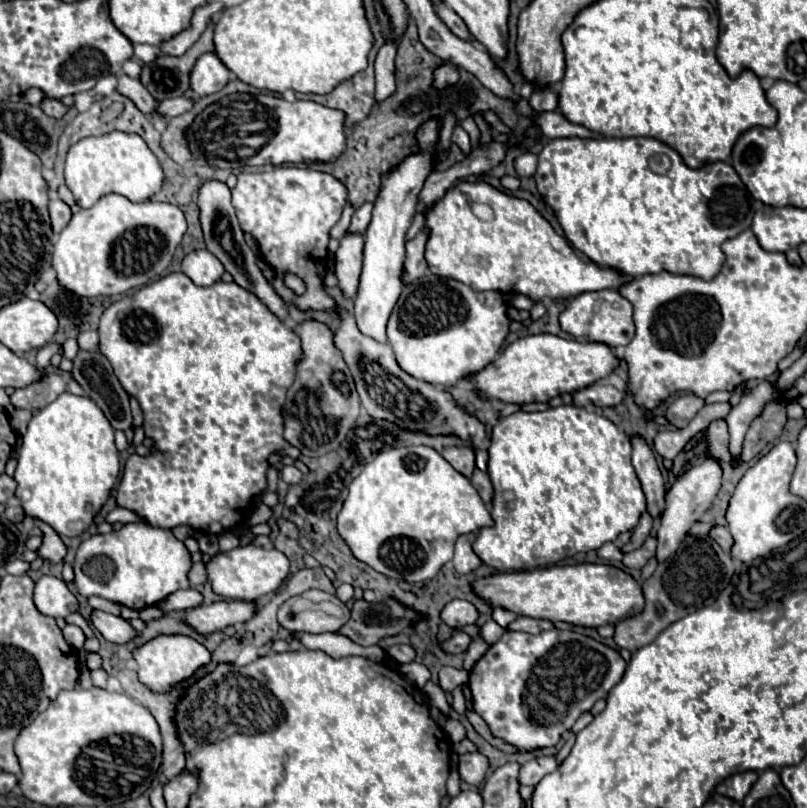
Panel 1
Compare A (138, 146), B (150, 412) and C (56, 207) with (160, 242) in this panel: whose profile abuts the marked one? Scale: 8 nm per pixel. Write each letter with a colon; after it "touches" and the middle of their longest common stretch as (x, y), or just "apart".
A: touches (119, 195)
B: touches (144, 285)
C: touches (64, 225)

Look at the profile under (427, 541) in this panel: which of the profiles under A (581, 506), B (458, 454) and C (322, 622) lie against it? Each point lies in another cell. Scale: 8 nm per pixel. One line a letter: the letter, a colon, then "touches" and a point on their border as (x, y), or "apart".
A: touches (491, 519)
B: touches (454, 467)
C: apart

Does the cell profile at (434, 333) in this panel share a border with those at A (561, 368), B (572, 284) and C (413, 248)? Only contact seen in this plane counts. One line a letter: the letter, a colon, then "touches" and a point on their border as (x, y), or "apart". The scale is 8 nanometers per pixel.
A: touches (488, 363)
B: touches (470, 285)
C: touches (416, 279)

